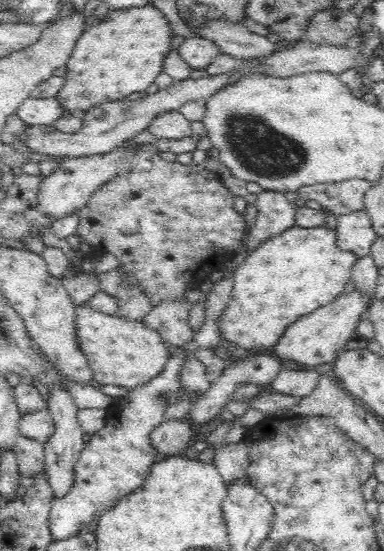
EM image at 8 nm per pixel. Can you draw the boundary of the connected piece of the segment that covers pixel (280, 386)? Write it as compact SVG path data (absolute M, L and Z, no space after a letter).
M285 365L278 376L266 388L284 395L306 397L310 396L320 382L320 374L315 368L303 368L295 370L294 367Z

